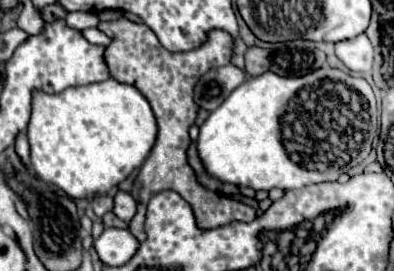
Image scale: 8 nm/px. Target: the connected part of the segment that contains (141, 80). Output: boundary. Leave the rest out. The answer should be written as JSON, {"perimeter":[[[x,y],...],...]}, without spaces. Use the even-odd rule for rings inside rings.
{"perimeter":[[[127,18],[113,20],[113,22],[99,22],[97,28],[111,38],[111,44],[105,48],[105,64],[109,66],[111,76],[119,82],[135,86],[147,98],[147,102],[153,108],[153,114],[157,118],[157,128],[159,128],[157,140],[153,144],[149,156],[145,158],[143,166],[139,168],[139,174],[137,174],[133,190],[131,190],[131,194],[137,202],[137,214],[129,222],[129,232],[139,242],[145,240],[143,224],[145,224],[147,202],[153,194],[157,194],[161,190],[175,190],[177,194],[181,194],[193,206],[197,224],[201,228],[217,228],[217,226],[229,224],[233,220],[251,222],[255,218],[255,208],[251,208],[243,202],[223,198],[223,196],[213,194],[211,190],[203,188],[197,182],[197,176],[187,162],[187,148],[191,144],[189,128],[193,126],[193,122],[197,118],[197,110],[199,110],[199,106],[193,100],[193,86],[211,68],[219,68],[219,66],[225,66],[231,62],[233,38],[223,30],[209,30],[207,40],[199,48],[177,54],[177,52],[165,50],[149,26],[131,22]]]}

